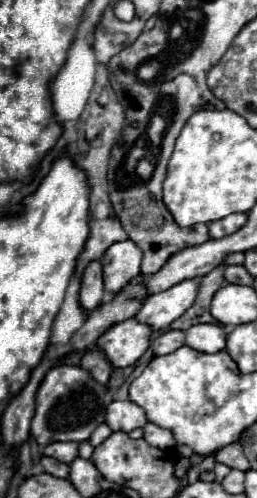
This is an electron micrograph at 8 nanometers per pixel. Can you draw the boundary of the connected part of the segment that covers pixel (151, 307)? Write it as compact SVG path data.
M199 278L183 280L163 292L151 294L143 308L137 312L137 320L149 324L153 330L165 330L173 320L177 320L191 304L199 292Z

